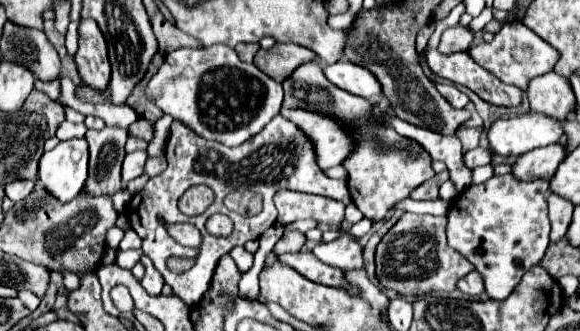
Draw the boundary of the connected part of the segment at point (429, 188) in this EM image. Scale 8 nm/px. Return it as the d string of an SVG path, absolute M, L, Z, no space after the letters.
M447 170L441 172L441 174L435 174L431 180L427 180L425 184L421 184L419 188L415 188L411 192L411 198L413 200L435 200L437 198L437 190L439 190L439 186L445 180L449 180L449 172Z

